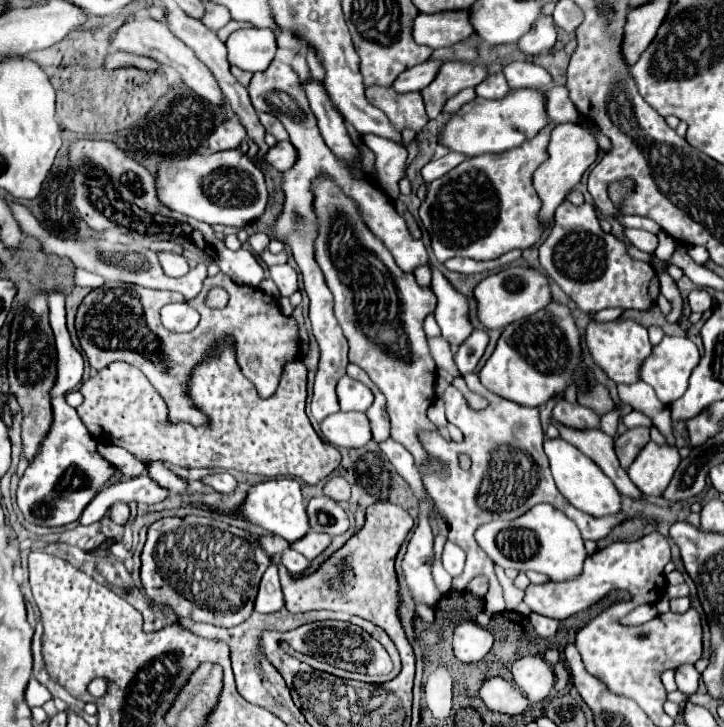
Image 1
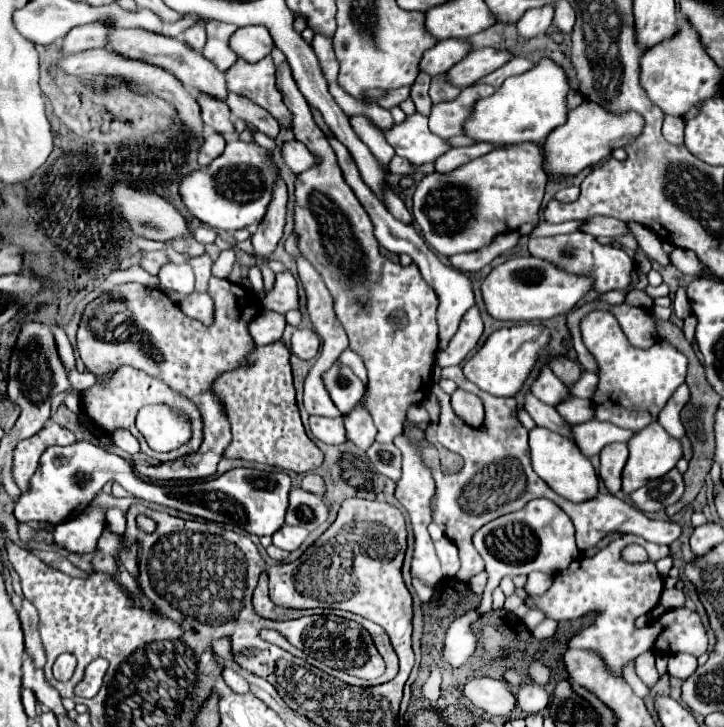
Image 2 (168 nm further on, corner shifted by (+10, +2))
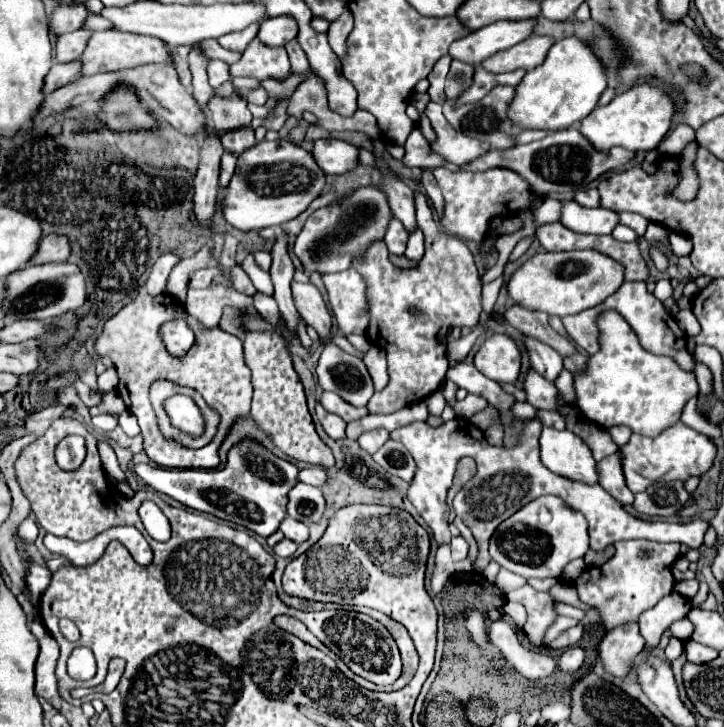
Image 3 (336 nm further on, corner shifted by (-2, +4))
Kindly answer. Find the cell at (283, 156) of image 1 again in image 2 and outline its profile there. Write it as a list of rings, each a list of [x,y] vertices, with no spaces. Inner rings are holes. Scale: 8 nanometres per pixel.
[[[298,140],[284,142],[282,148],[280,148],[280,154],[282,154],[284,164],[286,164],[294,174],[300,174],[300,172],[308,170],[312,164],[316,164],[316,158],[314,158],[314,156],[306,150],[306,146],[300,144]]]

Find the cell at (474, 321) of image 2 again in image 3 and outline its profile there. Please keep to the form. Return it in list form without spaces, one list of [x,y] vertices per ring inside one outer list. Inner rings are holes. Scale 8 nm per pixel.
[[[498,276],[496,280],[484,284],[484,288],[482,288],[482,298],[484,298],[482,306],[484,306],[484,312],[488,312],[488,314],[492,312],[492,306],[496,302],[496,298],[498,298],[498,292],[500,292],[502,284],[504,284],[504,278],[502,276]]]

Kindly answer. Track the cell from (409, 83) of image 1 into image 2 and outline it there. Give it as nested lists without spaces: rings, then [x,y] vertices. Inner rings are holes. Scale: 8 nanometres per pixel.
[[[440,40],[436,42],[436,46],[432,46],[424,58],[420,60],[420,72],[426,72],[430,76],[442,74],[446,72],[450,66],[454,66],[456,62],[460,62],[464,58],[464,54],[470,52],[470,44],[464,40]]]

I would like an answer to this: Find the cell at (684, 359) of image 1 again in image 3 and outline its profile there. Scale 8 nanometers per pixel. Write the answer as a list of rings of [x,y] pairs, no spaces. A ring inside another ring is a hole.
[[[604,312],[598,320],[602,348],[588,358],[584,372],[574,374],[576,406],[600,426],[628,426],[640,436],[658,436],[680,420],[686,402],[698,396],[694,372],[682,370],[672,358],[646,352],[632,328],[616,312]]]

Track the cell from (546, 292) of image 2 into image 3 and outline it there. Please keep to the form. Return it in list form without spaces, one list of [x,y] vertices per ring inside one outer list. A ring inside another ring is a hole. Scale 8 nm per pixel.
[[[542,252],[514,272],[508,282],[508,292],[514,302],[530,310],[540,310],[550,316],[568,316],[602,304],[622,282],[624,266],[602,252]]]

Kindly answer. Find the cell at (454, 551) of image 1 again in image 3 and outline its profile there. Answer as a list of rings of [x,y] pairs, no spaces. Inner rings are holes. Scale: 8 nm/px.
[[[452,536],[452,560],[464,560],[468,556],[468,542],[462,536]]]

